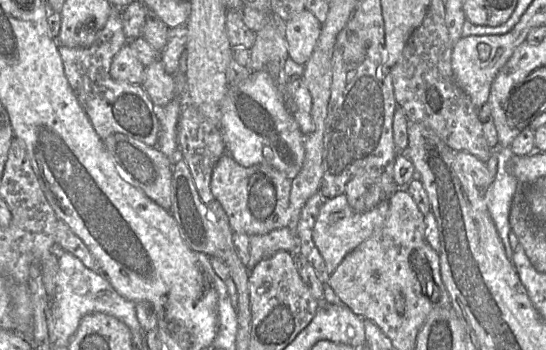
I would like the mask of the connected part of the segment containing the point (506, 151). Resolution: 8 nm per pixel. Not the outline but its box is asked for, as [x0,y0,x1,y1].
[484,147,518,260]

